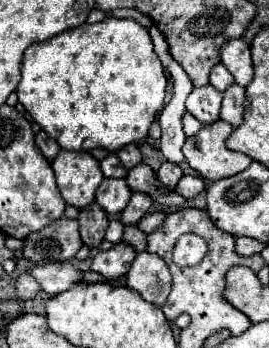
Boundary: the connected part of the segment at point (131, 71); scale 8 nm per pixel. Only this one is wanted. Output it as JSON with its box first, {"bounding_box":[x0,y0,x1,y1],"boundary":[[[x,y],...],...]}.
{"bounding_box":[16,16,166,152],"boundary":[[[108,16],[98,24],[82,24],[50,40],[28,46],[22,58],[20,76],[16,88],[18,102],[64,150],[104,148],[116,152],[126,144],[144,140],[166,96],[164,66],[154,52],[148,30],[132,18]]]}

